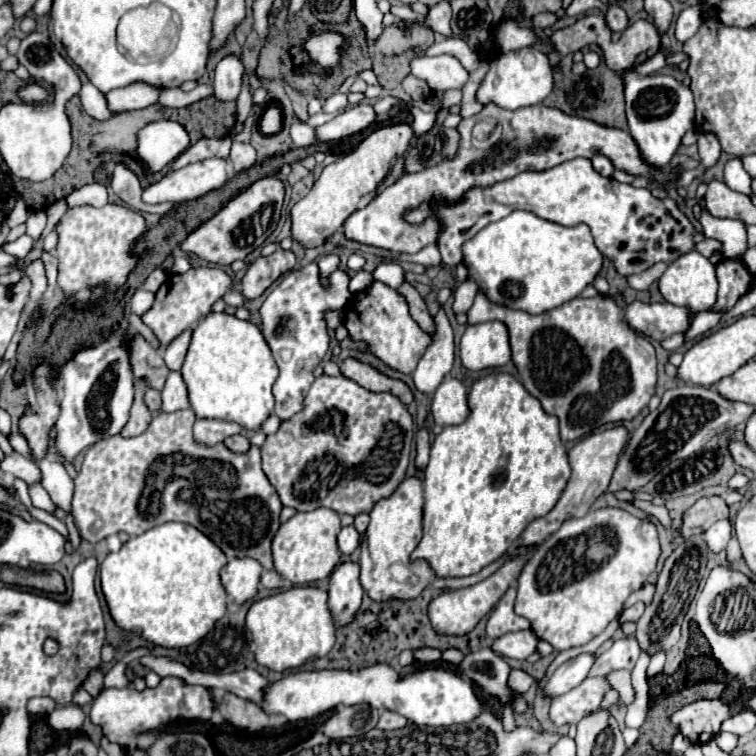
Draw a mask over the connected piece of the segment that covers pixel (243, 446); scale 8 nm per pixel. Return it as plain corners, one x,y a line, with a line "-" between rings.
231,435
223,443
235,453
245,453
249,449
249,439
245,435

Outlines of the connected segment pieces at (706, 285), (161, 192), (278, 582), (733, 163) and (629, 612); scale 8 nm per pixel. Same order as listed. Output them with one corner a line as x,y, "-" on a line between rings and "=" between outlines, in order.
689,251
681,257
677,257
667,271
661,275
659,279
659,291
663,295
665,301
673,303
673,305
685,305
691,309
691,313
701,313
707,311
717,297
717,279
715,279
715,265
703,257
697,251
=
205,159
185,165
183,169
169,171
163,179
151,183
143,191
145,203
183,203
193,201
227,181
225,159
=
263,571
261,575
261,585
267,587
267,589
277,589
283,585
283,579
279,577
277,571
=
731,159
725,165
725,183
729,189
739,193
751,193
751,177
743,169
741,159
=
635,603
633,607
625,609
625,611
619,615
619,623
623,625
623,623
629,623
629,621
637,621
637,619
643,615
643,611
645,611
645,603

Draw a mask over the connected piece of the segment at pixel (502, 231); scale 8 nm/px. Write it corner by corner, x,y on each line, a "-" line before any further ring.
513,211
501,221
487,225
487,229
481,229
471,241
467,241
467,245
463,245
463,263
469,267
469,279
475,281
479,291
485,291
493,303
541,315
575,299
587,285
591,285
603,267
603,253
595,247
587,225
563,227
545,221
531,211

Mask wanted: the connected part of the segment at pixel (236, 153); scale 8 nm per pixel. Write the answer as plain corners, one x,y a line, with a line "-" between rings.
235,141
231,147
231,163
235,171
243,171
255,163
255,149
249,143
239,143

